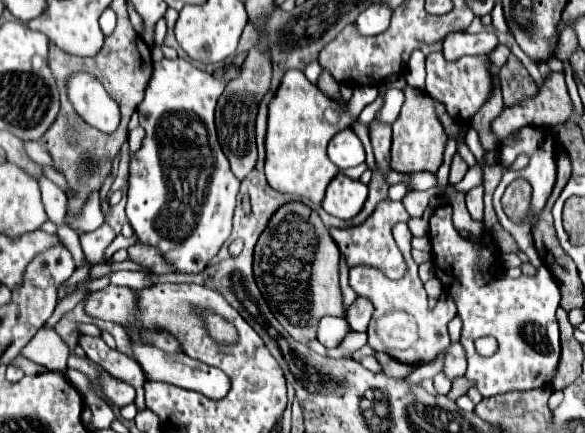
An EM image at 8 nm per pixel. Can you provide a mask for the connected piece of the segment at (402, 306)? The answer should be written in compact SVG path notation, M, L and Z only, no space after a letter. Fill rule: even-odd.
M398 222L394 226L394 238L408 264L406 278L402 278L400 282L390 282L382 272L378 272L372 266L354 266L350 268L350 286L358 292L358 296L364 296L374 304L374 316L368 326L368 346L374 352L386 352L398 362L404 362L410 366L430 364L450 344L446 326L456 316L456 304L452 302L452 298L448 298L448 294L444 294L444 298L440 298L434 308L428 306L424 284L418 278L418 264L410 254L412 234L404 222ZM404 312L410 318L404 318Z

